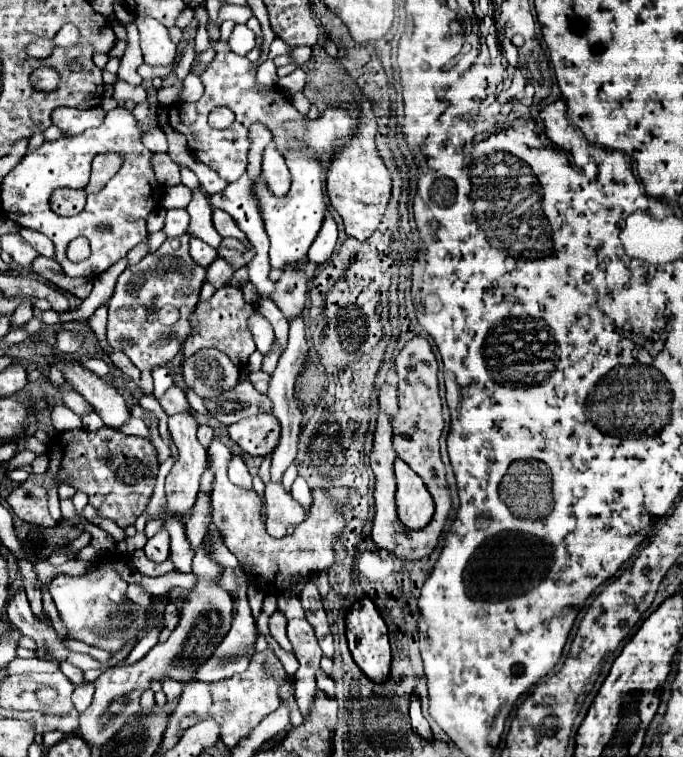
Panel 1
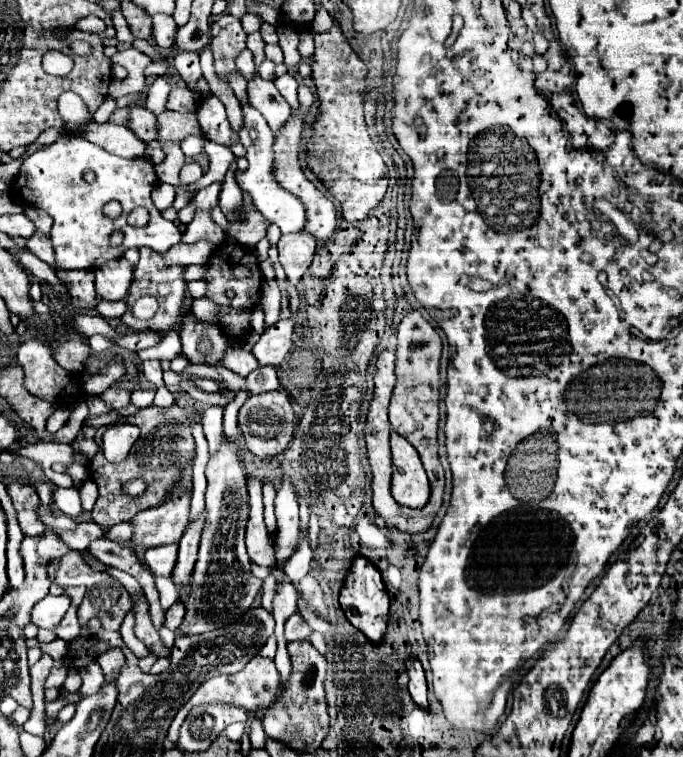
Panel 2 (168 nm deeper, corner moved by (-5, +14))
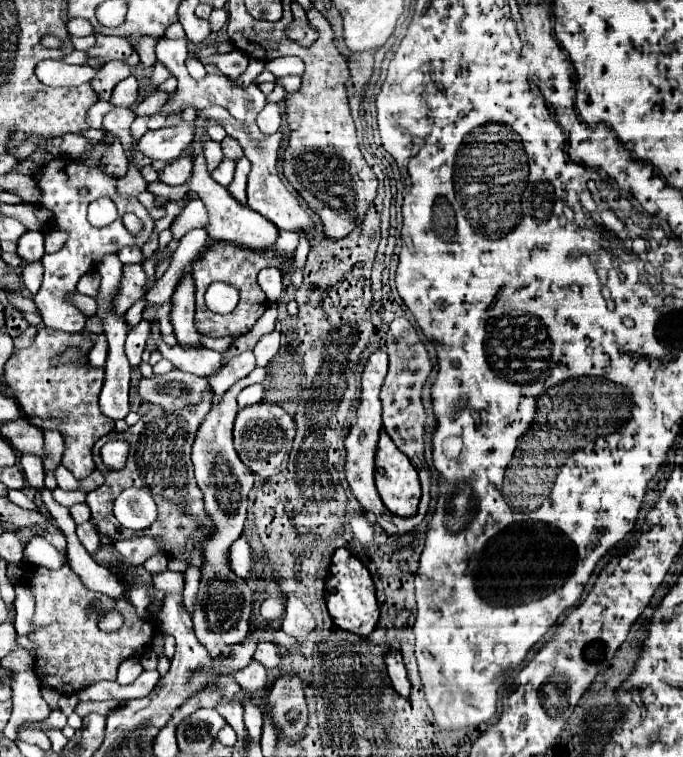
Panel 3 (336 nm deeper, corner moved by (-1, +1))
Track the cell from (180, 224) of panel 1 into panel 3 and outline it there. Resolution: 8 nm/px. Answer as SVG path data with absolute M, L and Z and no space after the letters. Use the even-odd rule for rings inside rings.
M182 121L174 127L162 127L156 131L148 131L140 141L138 149L151 160L172 163L182 157L182 153L194 141L194 123Z

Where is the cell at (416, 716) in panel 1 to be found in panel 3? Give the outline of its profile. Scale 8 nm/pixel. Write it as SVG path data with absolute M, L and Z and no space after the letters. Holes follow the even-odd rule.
M390 651L386 657L386 667L388 667L388 675L390 675L390 681L392 681L392 687L396 689L396 693L402 695L404 699L410 699L412 685L410 685L408 671L406 671L404 661L402 661L402 653Z

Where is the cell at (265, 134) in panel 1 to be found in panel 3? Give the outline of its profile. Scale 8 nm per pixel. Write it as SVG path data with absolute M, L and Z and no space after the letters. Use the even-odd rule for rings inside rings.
M234 49L234 51L224 53L224 55L220 55L220 53L210 55L210 57L201 59L201 62L204 65L218 65L218 69L224 75L242 75L246 71L246 67L248 67L248 55L244 55L238 49Z

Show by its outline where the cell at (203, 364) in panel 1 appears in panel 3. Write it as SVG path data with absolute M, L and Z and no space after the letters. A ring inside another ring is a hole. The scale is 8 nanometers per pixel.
M190 275L182 277L182 285L178 285L172 297L172 313L170 313L174 335L178 345L182 347L202 347L200 337L202 333L194 327L194 281Z

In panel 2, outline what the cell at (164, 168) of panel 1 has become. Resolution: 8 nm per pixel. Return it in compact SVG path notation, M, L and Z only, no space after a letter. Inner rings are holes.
M154 140L154 142L150 142L150 144L146 146L144 156L146 156L152 164L160 164L160 162L164 160L164 152L162 152L162 148L160 148L160 144L158 144L156 140Z

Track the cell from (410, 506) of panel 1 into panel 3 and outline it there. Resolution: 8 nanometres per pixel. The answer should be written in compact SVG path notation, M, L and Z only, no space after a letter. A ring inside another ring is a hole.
M380 433L376 453L376 487L384 505L398 517L414 517L420 503L420 481L416 469L398 453L388 433Z

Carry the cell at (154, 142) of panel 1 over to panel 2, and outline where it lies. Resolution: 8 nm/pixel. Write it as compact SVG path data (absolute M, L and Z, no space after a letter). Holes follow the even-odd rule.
M130 106L130 124L128 128L132 132L136 132L138 138L146 140L146 142L152 142L156 140L156 116L146 110L144 106Z

